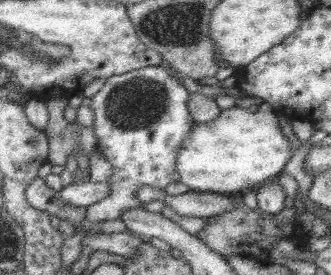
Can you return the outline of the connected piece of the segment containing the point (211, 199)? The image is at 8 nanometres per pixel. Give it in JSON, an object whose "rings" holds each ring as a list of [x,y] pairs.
{"rings":[[[140,185],[140,196],[135,196],[138,202],[160,200],[165,206],[170,206],[180,216],[196,216],[209,218],[233,207],[232,199],[225,194],[207,193],[204,191],[186,191],[183,194],[169,195],[164,189]]]}

